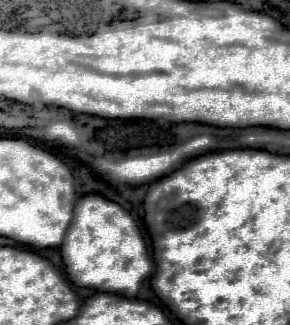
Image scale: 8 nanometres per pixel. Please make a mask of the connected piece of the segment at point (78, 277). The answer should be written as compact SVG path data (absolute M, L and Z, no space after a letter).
M84 194L78 198L74 218L66 230L60 252L64 254L68 278L82 288L134 298L140 284L152 274L148 248L134 218L128 210L102 194Z

